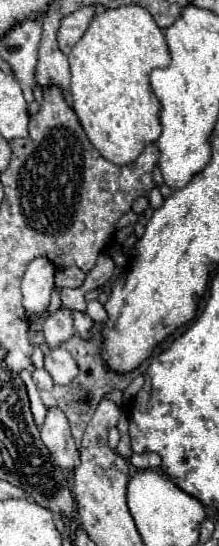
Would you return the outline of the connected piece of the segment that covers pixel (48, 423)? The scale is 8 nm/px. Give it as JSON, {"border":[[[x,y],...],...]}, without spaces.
{"border":[[[56,406],[48,408],[44,426],[40,428],[40,438],[46,444],[46,448],[50,450],[54,462],[66,470],[66,476],[80,464],[78,448],[70,434],[66,414],[60,408]]]}

